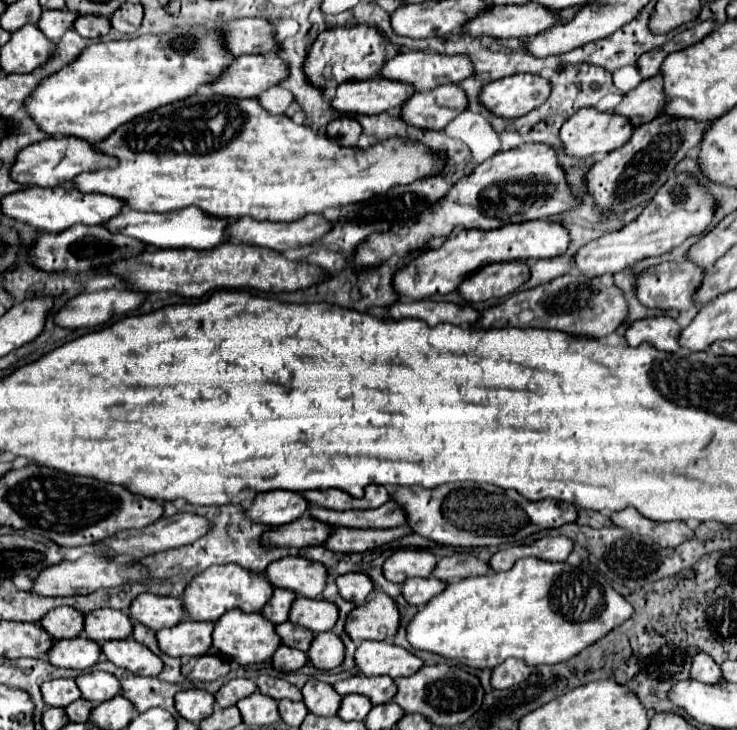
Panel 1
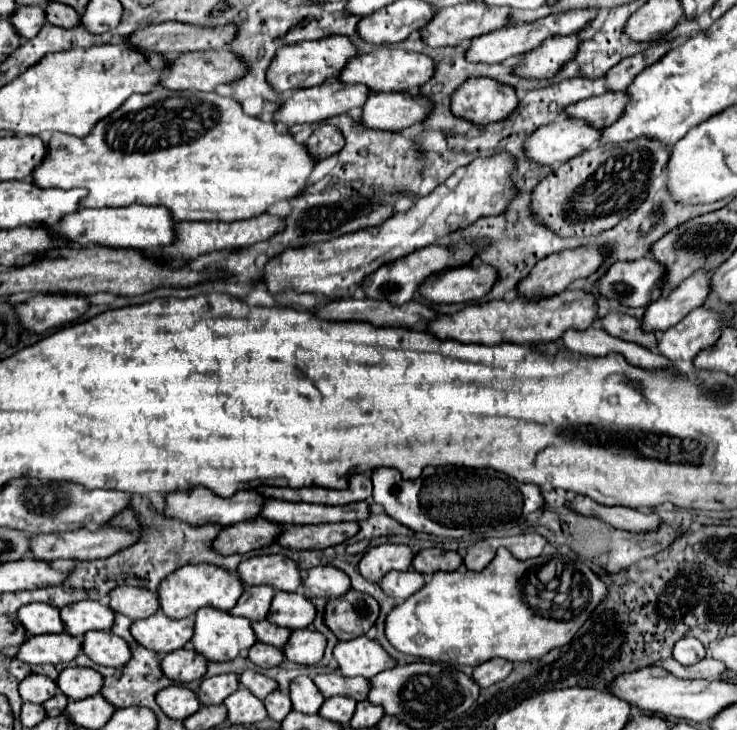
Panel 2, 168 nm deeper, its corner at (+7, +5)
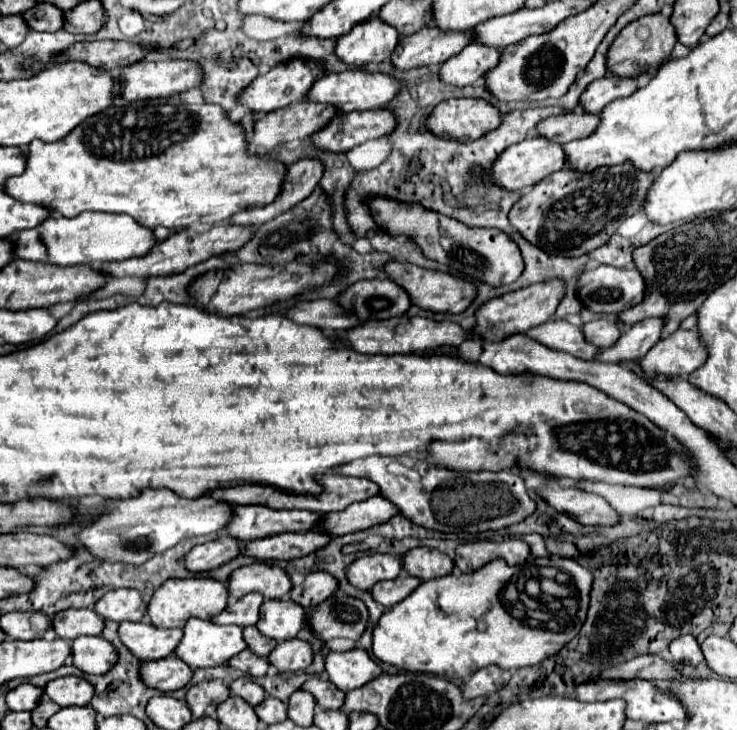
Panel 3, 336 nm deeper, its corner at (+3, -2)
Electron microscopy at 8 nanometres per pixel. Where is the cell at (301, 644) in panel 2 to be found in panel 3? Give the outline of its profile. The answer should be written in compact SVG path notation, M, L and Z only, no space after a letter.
M288 639L274 647L274 651L268 655L268 663L276 667L280 673L300 671L312 663L312 655L314 653L310 643L300 639Z

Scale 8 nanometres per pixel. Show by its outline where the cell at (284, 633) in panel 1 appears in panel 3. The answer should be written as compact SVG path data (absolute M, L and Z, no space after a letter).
M244 627L242 635L244 635L244 641L246 641L248 649L250 649L254 655L258 655L258 657L266 657L266 655L270 655L272 647L276 645L274 639L264 637L260 631L256 631L256 627Z

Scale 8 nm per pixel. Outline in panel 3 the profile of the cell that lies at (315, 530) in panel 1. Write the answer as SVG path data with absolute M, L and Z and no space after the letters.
M220 535L214 541L196 545L184 557L184 565L192 573L204 573L238 557L242 553L242 547L244 543L238 543L238 539L226 539L226 535Z

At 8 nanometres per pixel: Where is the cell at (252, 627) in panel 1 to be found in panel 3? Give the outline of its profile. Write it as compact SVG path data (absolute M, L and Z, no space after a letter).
M188 619L182 631L184 635L174 655L188 663L190 669L224 665L230 657L246 649L238 625L214 625L202 619Z

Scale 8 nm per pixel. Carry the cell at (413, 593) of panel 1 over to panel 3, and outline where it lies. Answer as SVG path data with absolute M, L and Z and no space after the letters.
M400 575L394 581L378 581L370 589L370 593L372 593L374 601L378 601L386 609L390 609L394 603L400 603L402 599L406 599L406 595L410 595L410 591L414 591L414 587L418 587L418 579L414 579L412 575Z

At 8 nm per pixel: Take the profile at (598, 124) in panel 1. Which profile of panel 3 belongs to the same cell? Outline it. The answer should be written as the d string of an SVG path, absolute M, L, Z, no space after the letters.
M524 139L516 145L510 145L506 151L502 151L494 163L488 169L472 169L474 179L482 179L490 185L496 185L502 191L522 191L524 187L530 187L538 183L538 179L544 179L546 175L562 169L562 147L554 147L552 143L546 143L546 139Z

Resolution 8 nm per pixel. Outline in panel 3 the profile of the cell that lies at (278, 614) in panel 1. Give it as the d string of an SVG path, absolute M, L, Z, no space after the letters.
M258 593L244 595L242 599L230 603L222 613L212 617L212 623L216 623L216 625L238 625L238 627L254 625L258 621L258 611L260 611L262 601L264 599Z

